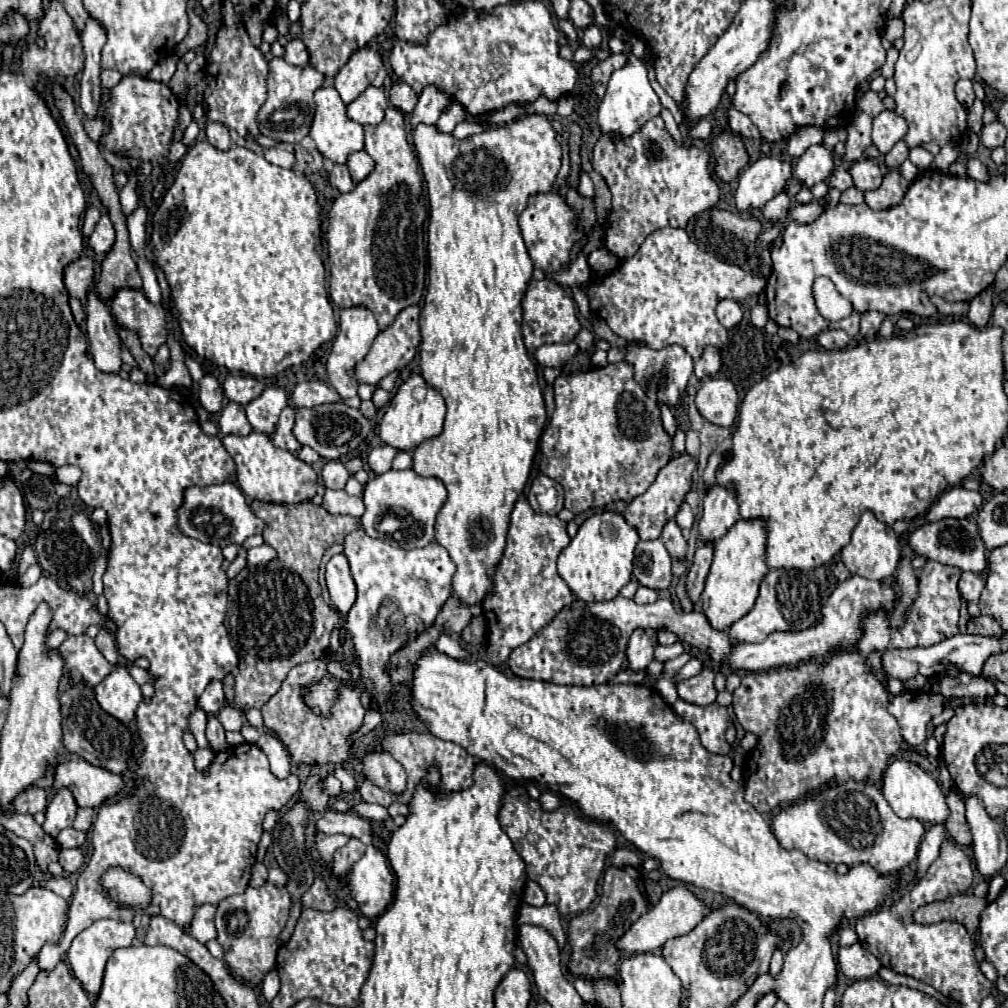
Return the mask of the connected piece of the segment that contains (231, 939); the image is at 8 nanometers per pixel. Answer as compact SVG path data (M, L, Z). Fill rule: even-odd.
M270 882L260 888L248 888L244 894L230 896L218 904L214 924L216 924L216 940L224 948L224 962L230 972L246 984L260 984L264 976L276 968L276 952L280 948L278 936L284 930L292 908L292 896L282 886L274 886Z

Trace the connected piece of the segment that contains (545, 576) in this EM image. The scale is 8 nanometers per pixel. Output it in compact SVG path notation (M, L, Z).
M526 498L516 502L504 556L492 572L494 590L482 600L482 610L490 632L490 642L486 642L486 656L492 664L498 666L506 662L516 646L528 642L564 606L572 602L570 588L556 572L556 558L568 544L570 536L566 532L566 522L562 522L558 516L536 514Z

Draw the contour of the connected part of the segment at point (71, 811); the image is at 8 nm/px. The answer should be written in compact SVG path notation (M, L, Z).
M60 788L48 808L46 808L46 822L44 822L44 830L50 834L50 836L58 836L60 830L72 826L74 818L76 818L76 810L78 810L78 804L74 802L74 796L68 788Z

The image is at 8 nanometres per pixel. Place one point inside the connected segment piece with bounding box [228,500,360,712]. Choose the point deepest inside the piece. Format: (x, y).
(277, 618)

